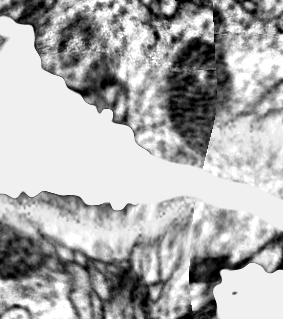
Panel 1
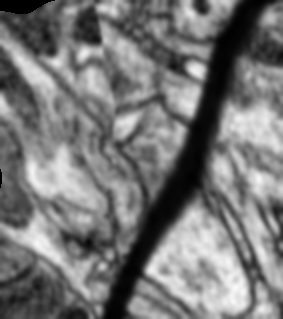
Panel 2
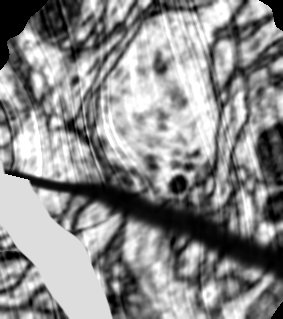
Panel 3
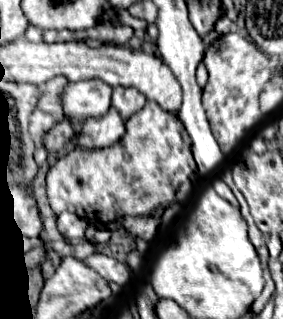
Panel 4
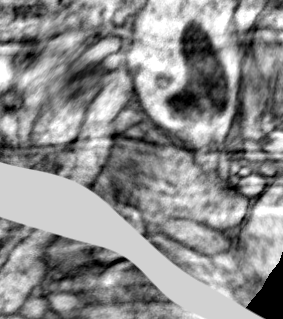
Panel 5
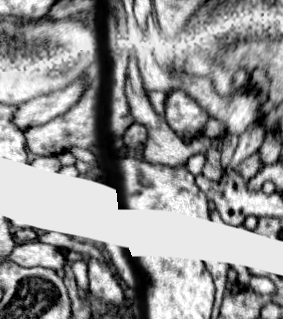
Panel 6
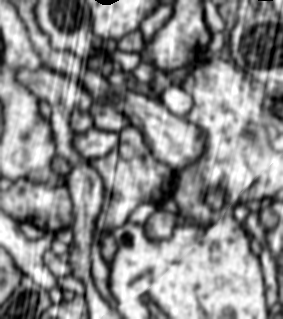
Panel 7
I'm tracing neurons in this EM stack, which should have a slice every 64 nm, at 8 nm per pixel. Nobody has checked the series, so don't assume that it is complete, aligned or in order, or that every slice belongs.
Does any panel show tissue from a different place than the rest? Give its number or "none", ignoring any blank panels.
1

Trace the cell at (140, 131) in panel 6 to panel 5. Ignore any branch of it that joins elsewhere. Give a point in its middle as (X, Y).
(129, 116)

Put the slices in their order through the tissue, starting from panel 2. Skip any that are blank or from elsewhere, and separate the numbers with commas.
2, 7, 3, 4, 5, 6

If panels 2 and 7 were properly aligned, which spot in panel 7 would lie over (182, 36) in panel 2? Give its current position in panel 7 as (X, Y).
(163, 68)

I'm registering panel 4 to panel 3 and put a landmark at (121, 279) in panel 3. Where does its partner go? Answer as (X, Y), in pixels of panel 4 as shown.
(129, 42)

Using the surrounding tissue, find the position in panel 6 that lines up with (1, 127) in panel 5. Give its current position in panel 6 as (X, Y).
(251, 44)

